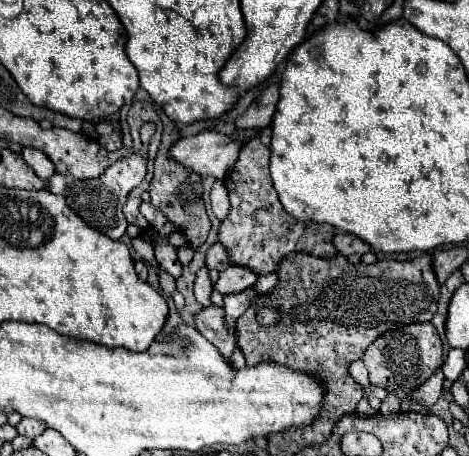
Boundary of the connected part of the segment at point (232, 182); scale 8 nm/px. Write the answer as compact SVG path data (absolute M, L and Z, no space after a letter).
M257 136L251 138L241 148L233 170L225 176L223 182L225 182L225 188L229 190L231 210L221 224L219 242L227 248L231 264L245 266L253 270L257 276L265 276L277 270L279 262L287 258L287 254L293 254L293 252L305 252L317 258L337 256L337 248L333 244L333 238L335 238L333 226L315 224L315 222L299 222L291 214L285 212L271 184L269 148L263 146Z

